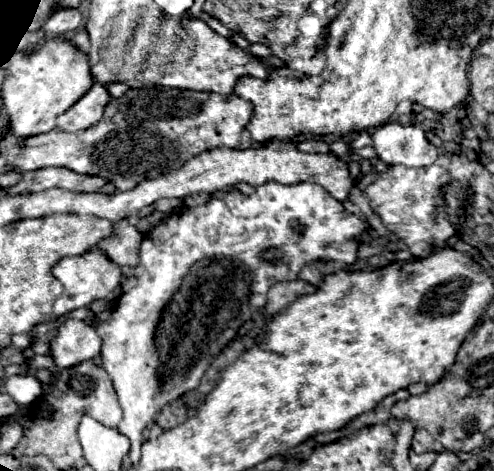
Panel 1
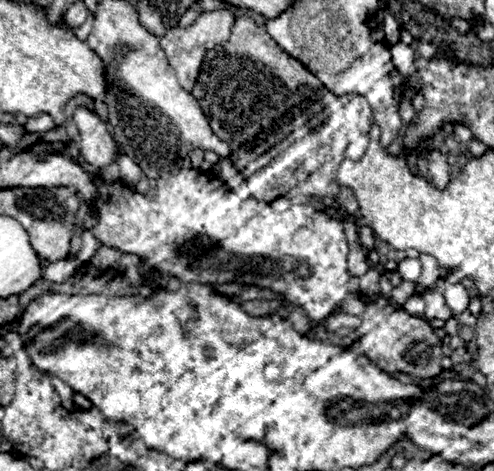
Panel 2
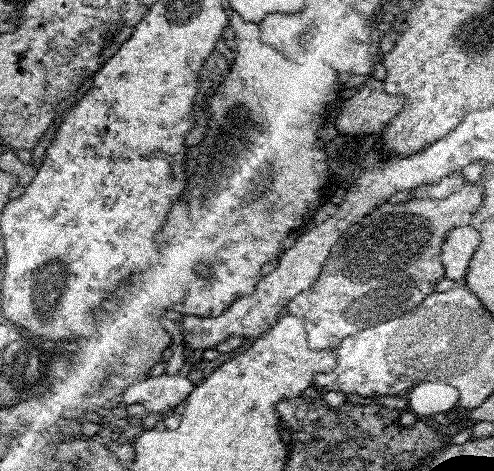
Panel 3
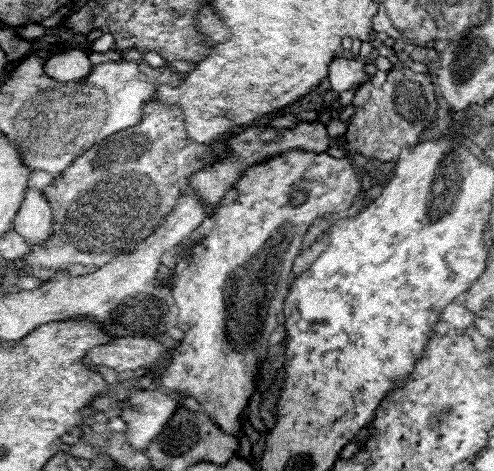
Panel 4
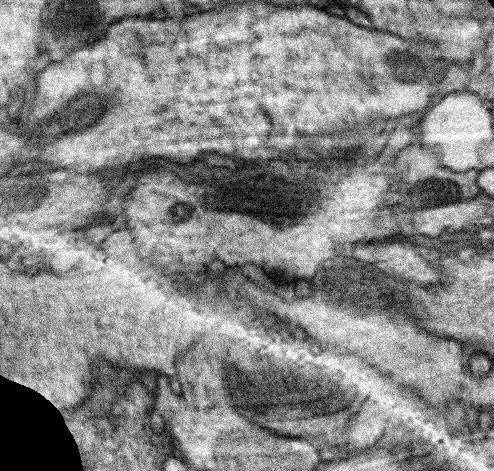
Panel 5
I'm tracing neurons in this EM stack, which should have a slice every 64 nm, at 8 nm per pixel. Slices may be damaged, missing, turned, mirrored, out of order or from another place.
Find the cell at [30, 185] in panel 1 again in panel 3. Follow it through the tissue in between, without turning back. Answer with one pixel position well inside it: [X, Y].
[452, 181]

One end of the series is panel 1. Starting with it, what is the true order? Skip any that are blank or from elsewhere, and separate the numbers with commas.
1, 3, 4, 5, 2

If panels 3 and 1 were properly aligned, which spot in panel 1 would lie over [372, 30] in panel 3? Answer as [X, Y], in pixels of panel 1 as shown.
[47, 348]

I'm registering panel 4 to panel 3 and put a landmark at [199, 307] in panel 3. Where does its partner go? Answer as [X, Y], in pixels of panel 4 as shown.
[313, 164]

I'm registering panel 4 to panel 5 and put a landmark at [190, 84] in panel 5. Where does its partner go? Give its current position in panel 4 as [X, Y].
[386, 279]

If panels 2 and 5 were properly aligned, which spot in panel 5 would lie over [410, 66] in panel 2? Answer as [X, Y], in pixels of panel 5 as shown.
[167, 465]

